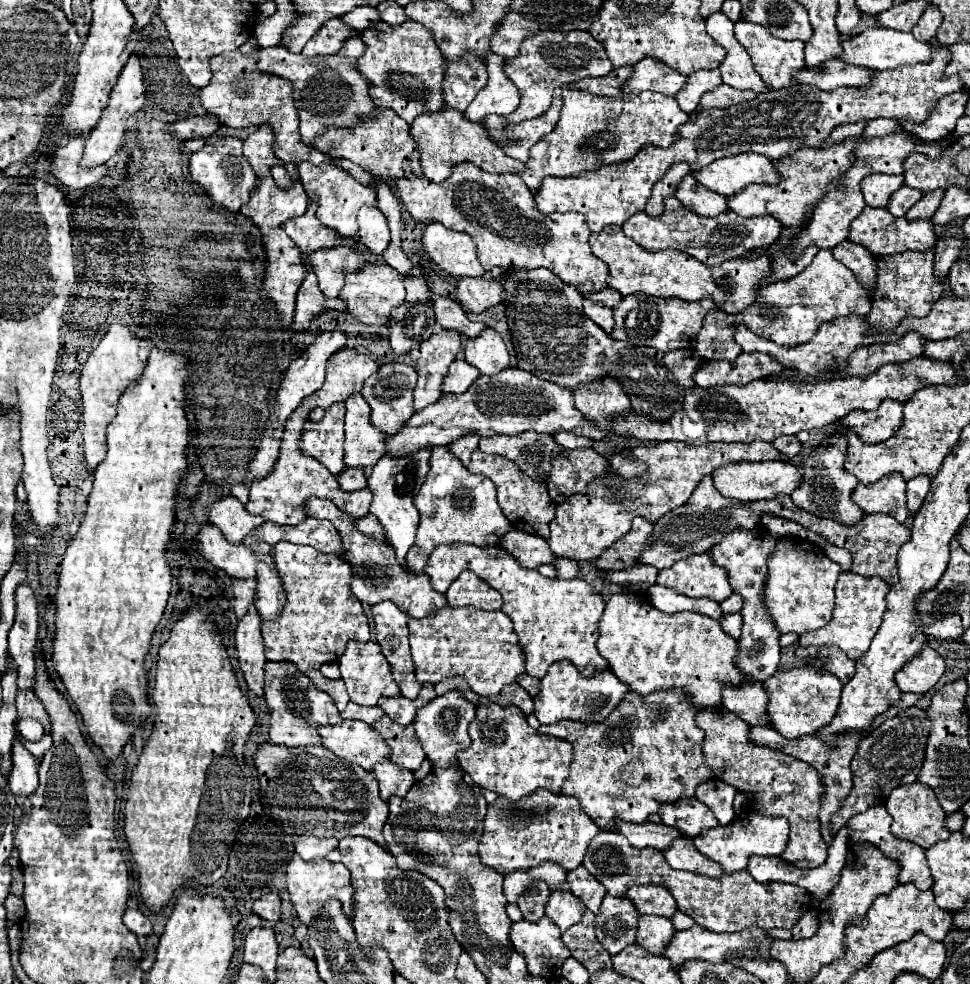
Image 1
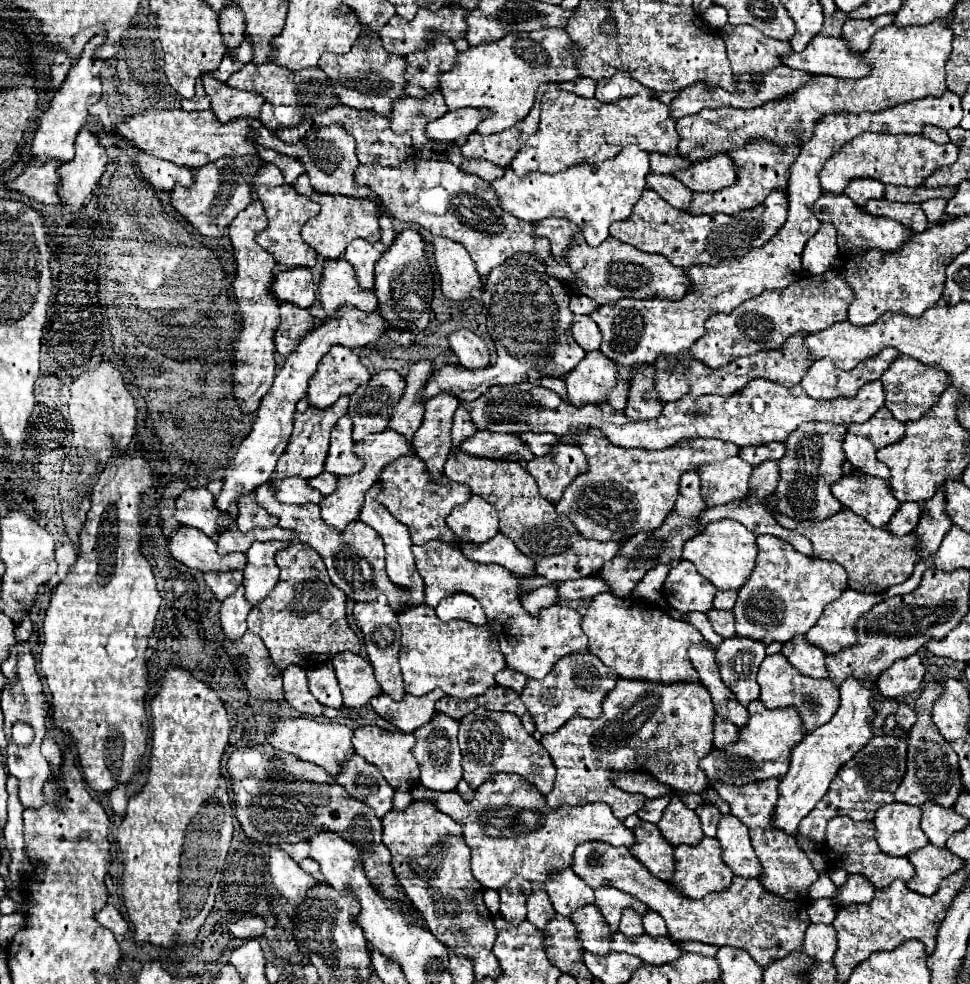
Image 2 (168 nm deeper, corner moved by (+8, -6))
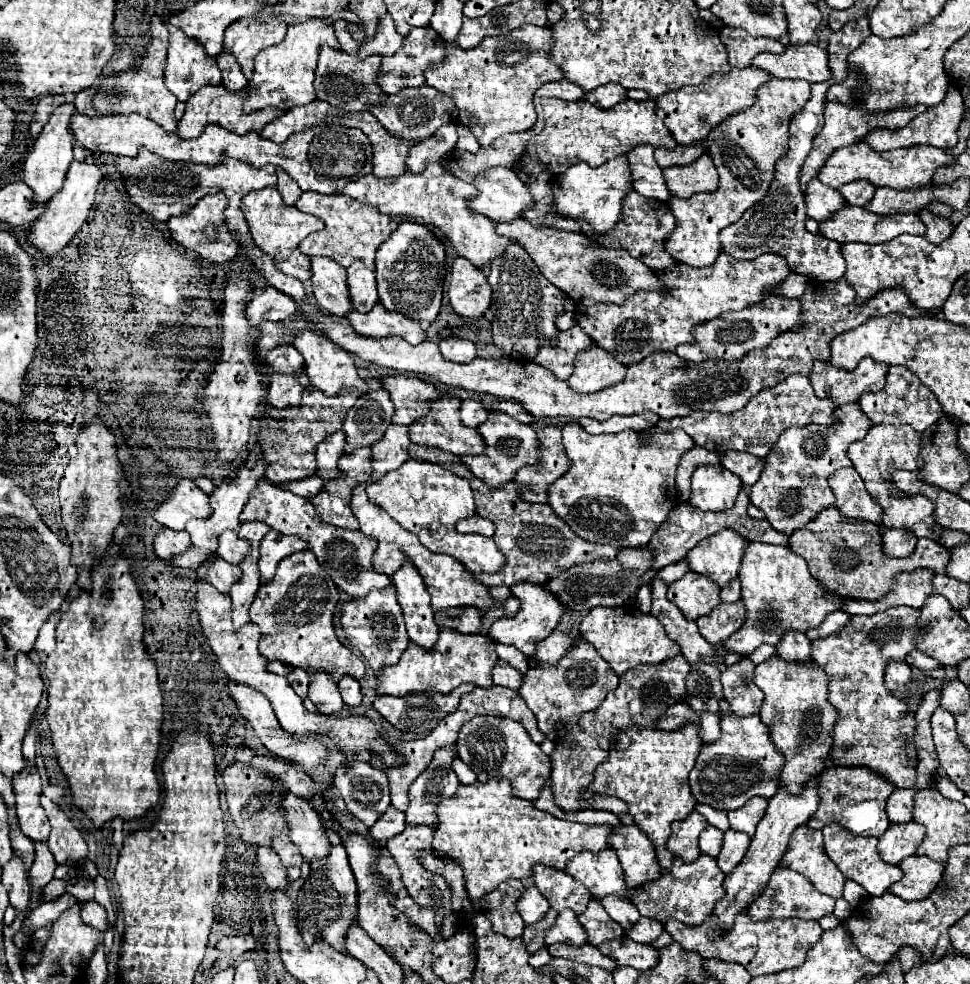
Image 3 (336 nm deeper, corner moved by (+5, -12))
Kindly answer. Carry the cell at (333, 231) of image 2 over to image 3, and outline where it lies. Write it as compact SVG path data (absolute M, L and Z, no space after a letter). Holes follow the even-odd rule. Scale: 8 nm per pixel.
M303 192L301 198L295 204L301 212L315 214L325 222L325 228L321 232L309 234L305 240L301 240L299 250L305 256L327 256L339 262L343 268L349 268L355 258L361 258L369 268L375 268L375 252L391 236L391 218L383 212L379 212L371 204L359 204L351 200L345 194L319 194L319 192Z

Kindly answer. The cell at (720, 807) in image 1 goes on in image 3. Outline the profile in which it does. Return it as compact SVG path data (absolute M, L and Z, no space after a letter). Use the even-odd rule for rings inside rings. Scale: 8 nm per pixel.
M707 826L699 836L699 848L703 854L709 854L715 858L721 850L721 840L723 840L723 832L715 826Z

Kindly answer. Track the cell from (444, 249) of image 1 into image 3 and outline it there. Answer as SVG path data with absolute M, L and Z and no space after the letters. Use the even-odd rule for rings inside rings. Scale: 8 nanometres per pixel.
M457 256L451 268L449 300L453 310L465 318L483 316L491 304L491 286L485 274L463 256Z

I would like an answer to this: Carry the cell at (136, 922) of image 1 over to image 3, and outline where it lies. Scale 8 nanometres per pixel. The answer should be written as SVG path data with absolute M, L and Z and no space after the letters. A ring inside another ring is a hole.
M95 900L91 902L85 902L83 904L83 912L81 912L81 918L85 924L97 928L99 932L107 932L109 930L109 920L107 920L107 912L103 906L99 906Z

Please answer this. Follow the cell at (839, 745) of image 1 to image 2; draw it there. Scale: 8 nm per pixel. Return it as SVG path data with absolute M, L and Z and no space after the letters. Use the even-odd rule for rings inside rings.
M718 714L714 716L714 738L712 738L714 748L724 748L726 744L736 742L736 734L738 734L738 726L728 722L726 718L720 718Z

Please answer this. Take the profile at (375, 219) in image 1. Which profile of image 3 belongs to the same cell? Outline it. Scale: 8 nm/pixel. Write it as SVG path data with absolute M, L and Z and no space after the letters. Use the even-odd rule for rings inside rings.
M355 260L347 268L347 284L357 312L369 312L377 304L379 298L375 288L375 272L367 268L363 260Z

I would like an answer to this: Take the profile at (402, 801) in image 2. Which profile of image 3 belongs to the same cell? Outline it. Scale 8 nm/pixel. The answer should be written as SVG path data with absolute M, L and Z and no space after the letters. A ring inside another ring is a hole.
M391 806L391 808L387 808L387 812L371 826L369 834L371 834L375 840L385 842L385 840L389 840L391 836L403 832L405 826L407 826L407 824L405 824L405 820L403 820L403 812L399 812L397 808Z

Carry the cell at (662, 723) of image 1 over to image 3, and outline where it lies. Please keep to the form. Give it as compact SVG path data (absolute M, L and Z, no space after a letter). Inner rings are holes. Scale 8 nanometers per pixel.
M675 656L667 660L665 664L659 666L643 666L643 668L633 668L631 672L625 672L619 678L619 686L615 692L611 692L603 704L581 716L579 724L555 744L553 754L551 754L551 792L553 792L553 802L559 806L563 812L579 812L579 810L607 810L613 814L627 814L629 808L623 800L615 796L591 796L583 798L583 792L593 780L595 768L603 764L611 752L611 742L615 742L617 732L623 732L631 726L639 728L657 728L659 718L667 708L671 708L677 702L683 702L687 698L687 688L685 688L685 678L689 674L689 664L683 656Z

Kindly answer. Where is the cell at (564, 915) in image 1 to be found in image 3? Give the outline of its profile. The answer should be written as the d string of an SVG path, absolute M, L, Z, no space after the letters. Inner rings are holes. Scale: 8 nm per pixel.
M535 886L525 888L523 896L519 898L519 914L525 920L525 924L535 924L539 920L543 920L543 914L547 914L549 910L549 900L537 892Z

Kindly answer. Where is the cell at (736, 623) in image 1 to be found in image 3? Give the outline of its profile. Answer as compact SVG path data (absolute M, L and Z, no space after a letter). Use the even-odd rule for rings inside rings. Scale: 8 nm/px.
M741 602L735 604L719 604L711 614L697 620L699 632L713 646L727 640L733 632L741 628L745 622L745 606Z

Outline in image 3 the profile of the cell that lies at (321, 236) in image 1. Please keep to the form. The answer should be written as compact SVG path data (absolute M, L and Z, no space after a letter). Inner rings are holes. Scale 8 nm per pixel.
M273 186L249 192L243 198L243 202L241 202L241 210L243 210L245 220L249 224L249 232L253 236L255 246L263 254L269 254L277 262L277 268L283 274L299 278L301 282L309 280L311 278L311 260L299 252L299 242L305 236L309 236L311 232L321 230L323 228L323 220L319 220L317 216L299 212L295 206L283 204L283 198L279 196L279 190L273 188Z

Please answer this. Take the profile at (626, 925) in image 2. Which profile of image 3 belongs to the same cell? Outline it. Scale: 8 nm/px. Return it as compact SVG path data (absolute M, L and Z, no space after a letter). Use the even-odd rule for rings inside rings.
M605 896L601 898L601 904L607 910L607 914L625 930L625 934L629 934L629 930L635 926L635 922L641 916L635 904L631 904L629 900L621 900L617 896Z

